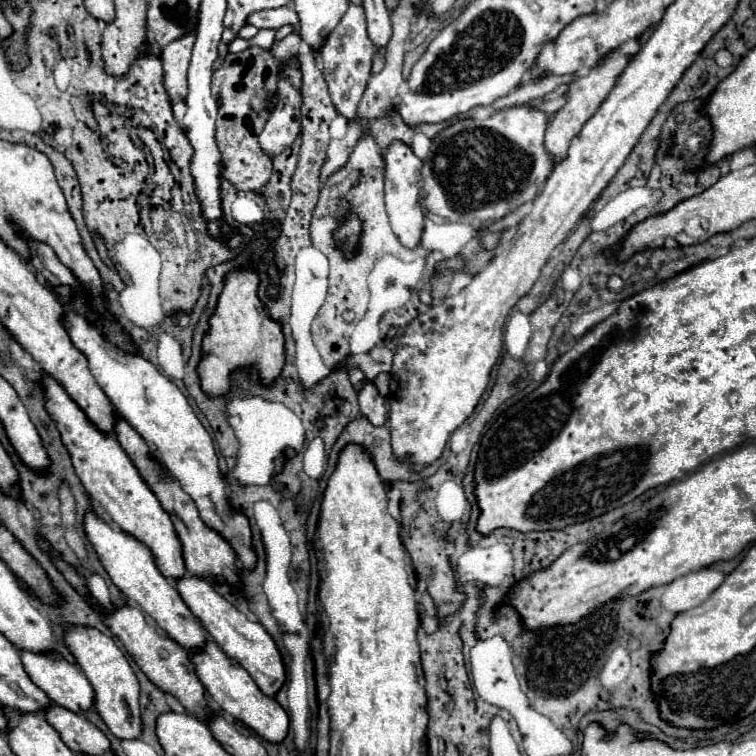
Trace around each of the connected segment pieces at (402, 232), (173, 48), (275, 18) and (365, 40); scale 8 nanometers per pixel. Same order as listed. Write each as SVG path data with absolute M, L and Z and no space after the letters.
M393 141L383 155L385 167L383 167L383 177L385 177L385 207L387 215L391 221L391 229L397 235L397 239L405 247L415 247L421 241L423 233L423 209L417 205L419 203L419 173L421 173L421 159L401 141Z
M195 31L169 43L163 53L163 71L165 71L165 89L171 101L181 101L187 95L187 67L191 61L191 47L195 43Z
M279 7L279 9L263 9L255 11L247 17L249 25L255 25L257 29L279 29L281 25L291 23L293 27L299 27L297 13L291 7Z
M353 3L349 5L339 25L329 33L329 39L325 41L325 45L319 51L315 51L315 57L321 57L323 61L323 75L329 85L333 105L337 107L337 113L343 115L347 121L353 121L357 117L357 105L365 93L367 79L371 75L373 53L375 53L375 47L367 35L363 5L353 5Z

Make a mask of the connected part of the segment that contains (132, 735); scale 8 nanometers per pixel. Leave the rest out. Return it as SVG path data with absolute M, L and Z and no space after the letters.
M71 627L65 631L65 643L75 655L79 667L95 689L95 707L117 739L139 739L143 731L139 709L139 681L115 641L97 629Z

